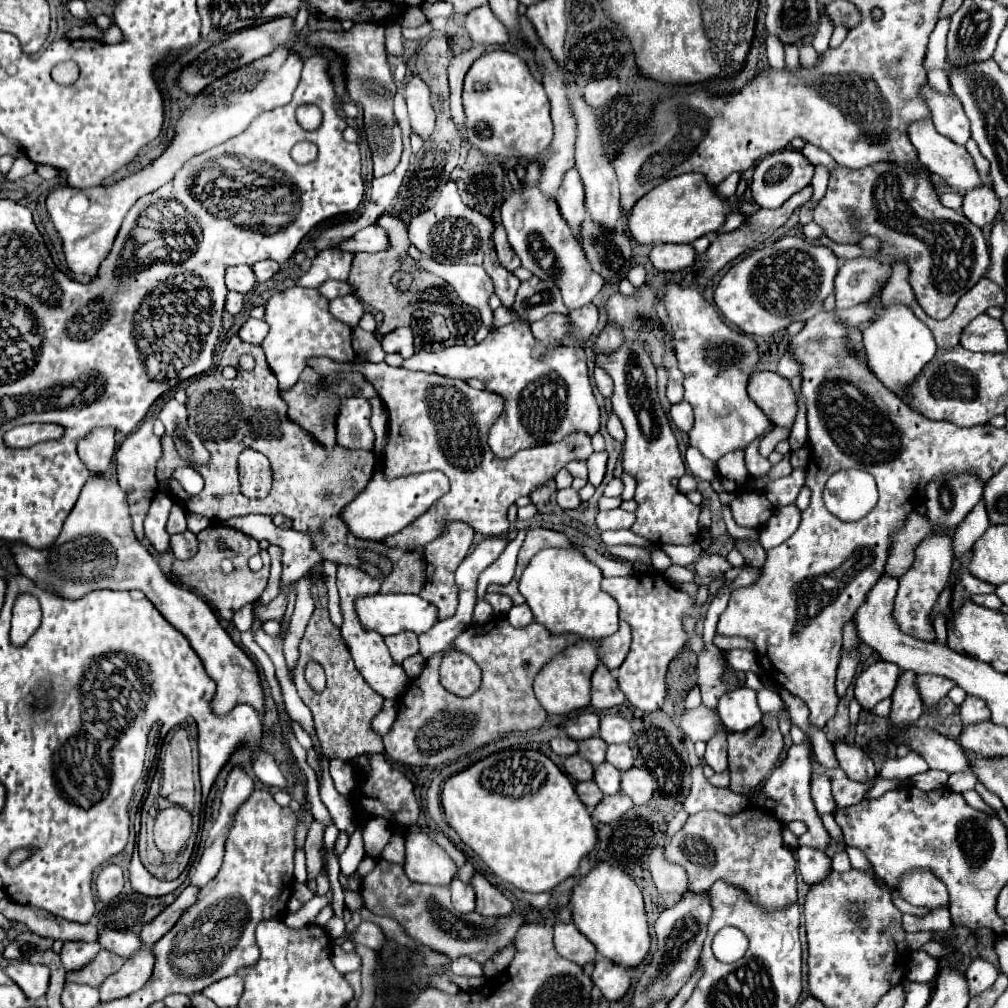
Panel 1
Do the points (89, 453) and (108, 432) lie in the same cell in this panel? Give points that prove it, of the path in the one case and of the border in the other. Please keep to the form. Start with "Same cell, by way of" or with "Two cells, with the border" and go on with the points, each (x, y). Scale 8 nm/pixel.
Same cell, by way of (95, 443)

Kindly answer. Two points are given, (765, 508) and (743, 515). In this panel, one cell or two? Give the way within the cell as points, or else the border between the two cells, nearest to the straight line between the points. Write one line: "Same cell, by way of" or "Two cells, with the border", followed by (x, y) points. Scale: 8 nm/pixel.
Same cell, by way of (754, 508)

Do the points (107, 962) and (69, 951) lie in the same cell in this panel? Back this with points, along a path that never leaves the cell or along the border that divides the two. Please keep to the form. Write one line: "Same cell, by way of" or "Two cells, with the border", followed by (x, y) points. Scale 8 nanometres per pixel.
Two cells, with the border (67, 972), (81, 969), (103, 948)

